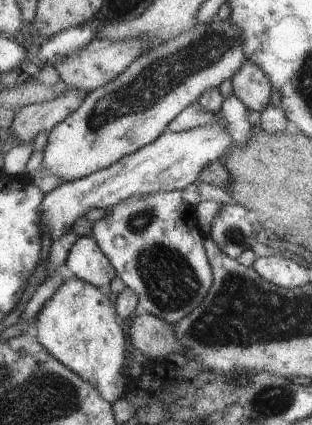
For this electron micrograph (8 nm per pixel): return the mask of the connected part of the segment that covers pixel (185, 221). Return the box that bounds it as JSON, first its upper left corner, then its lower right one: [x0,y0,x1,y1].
[91,190,212,324]

